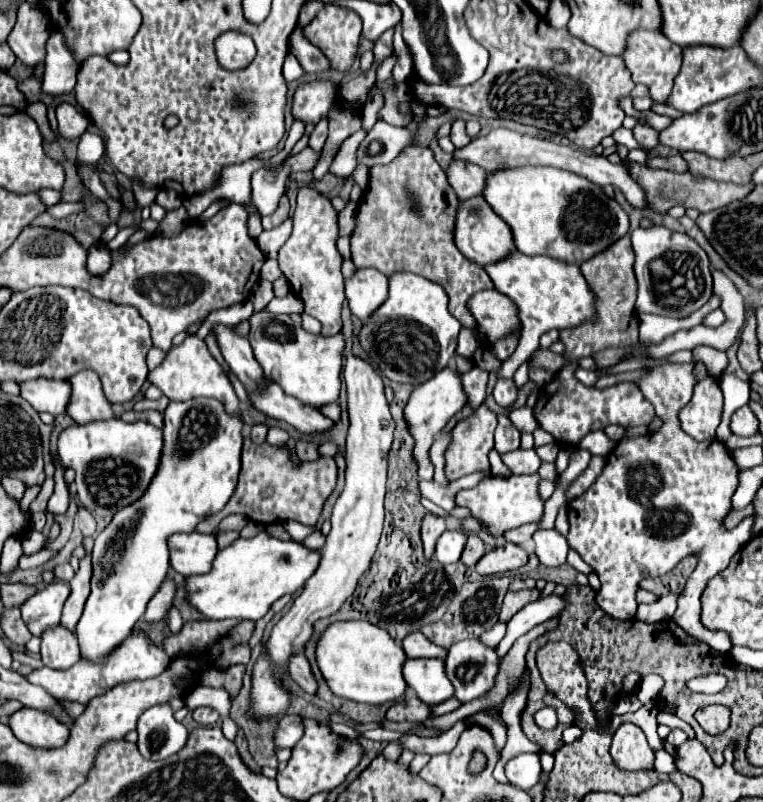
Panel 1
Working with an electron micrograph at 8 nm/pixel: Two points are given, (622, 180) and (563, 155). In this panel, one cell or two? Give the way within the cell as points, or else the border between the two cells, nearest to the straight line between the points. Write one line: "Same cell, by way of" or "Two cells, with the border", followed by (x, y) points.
Same cell, by way of (615, 173)

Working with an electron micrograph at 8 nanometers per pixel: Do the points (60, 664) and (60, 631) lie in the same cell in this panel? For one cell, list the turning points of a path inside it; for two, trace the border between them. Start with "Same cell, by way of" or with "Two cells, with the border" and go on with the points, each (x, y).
Same cell, by way of (56, 648)

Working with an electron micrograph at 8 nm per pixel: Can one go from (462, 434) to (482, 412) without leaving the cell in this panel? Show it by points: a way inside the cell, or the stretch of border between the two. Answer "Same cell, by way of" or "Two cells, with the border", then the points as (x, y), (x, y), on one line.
Same cell, by way of (481, 432)

